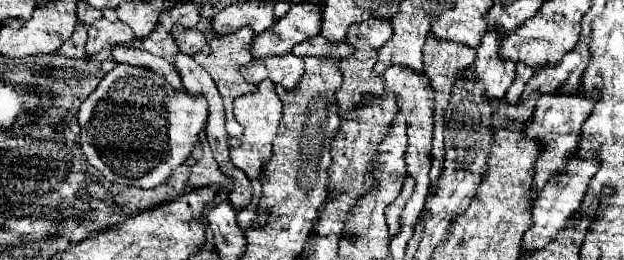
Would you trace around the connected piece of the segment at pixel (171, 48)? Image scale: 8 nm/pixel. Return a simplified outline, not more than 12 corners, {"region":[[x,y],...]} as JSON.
{"region":[[161,22],[141,44],[167,62],[179,52]]}

